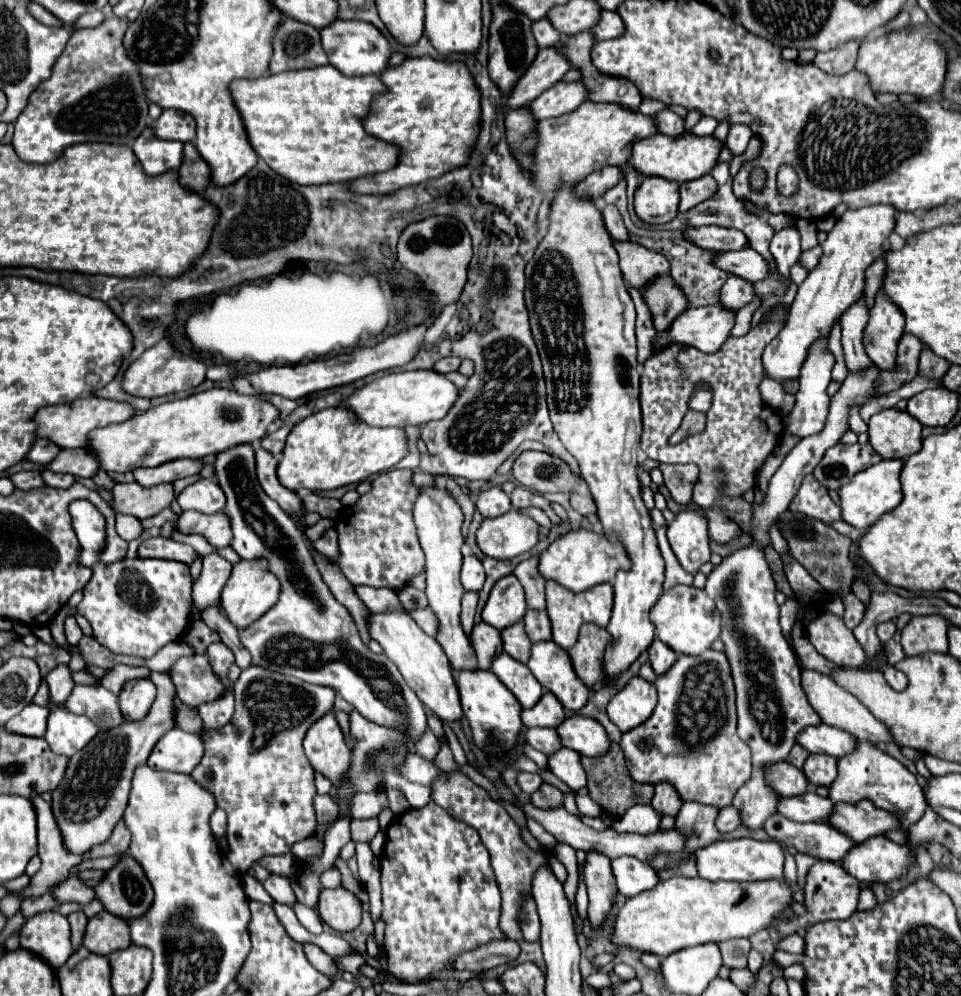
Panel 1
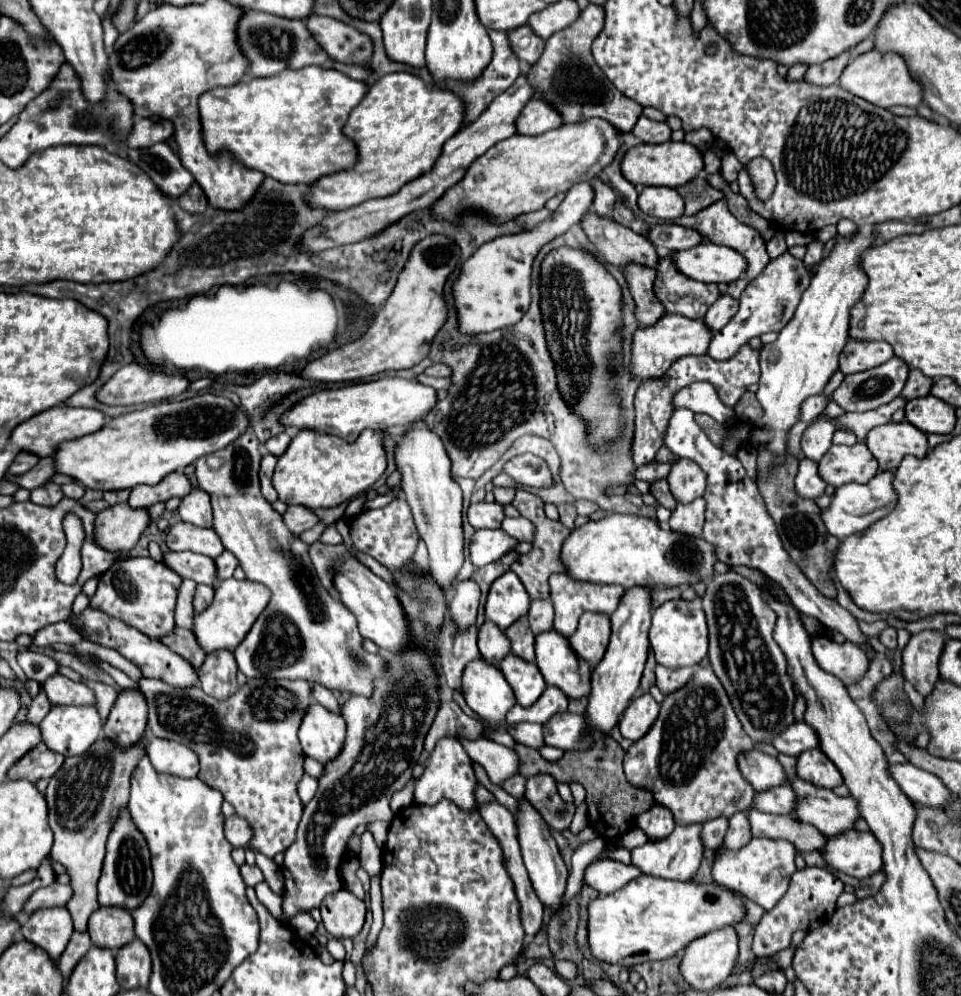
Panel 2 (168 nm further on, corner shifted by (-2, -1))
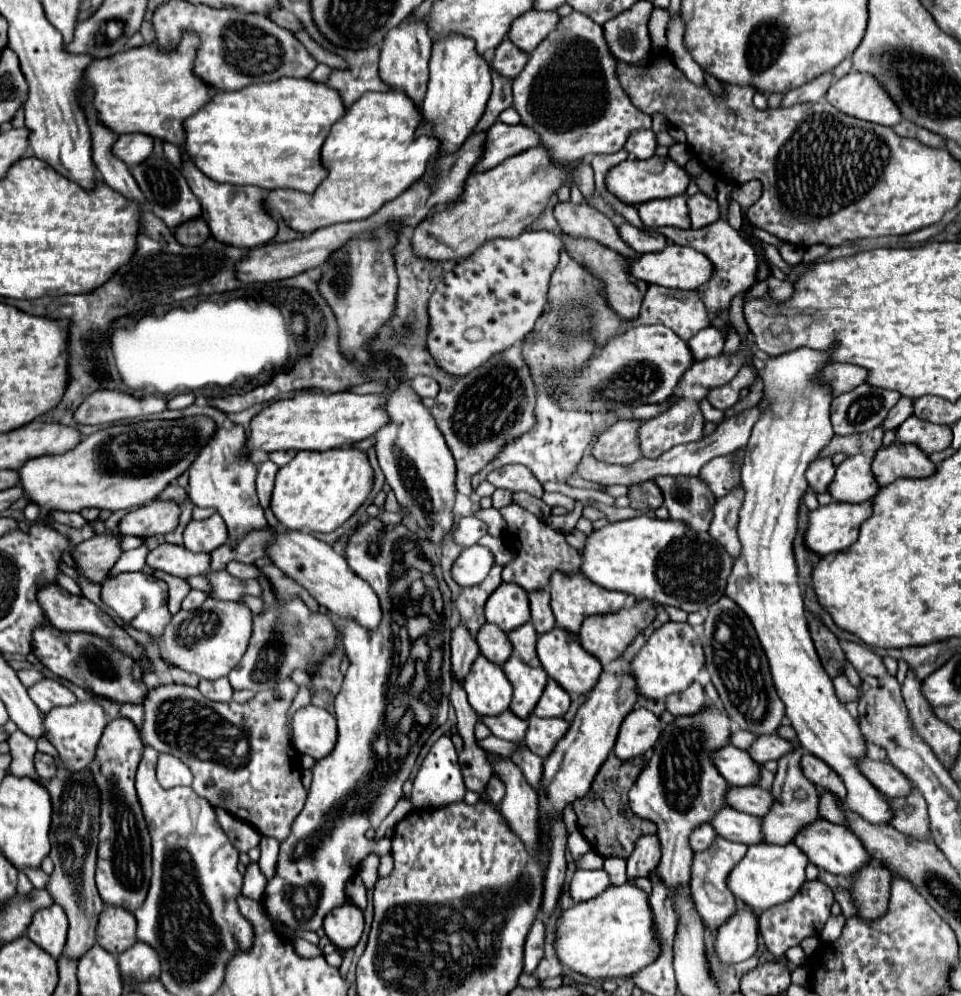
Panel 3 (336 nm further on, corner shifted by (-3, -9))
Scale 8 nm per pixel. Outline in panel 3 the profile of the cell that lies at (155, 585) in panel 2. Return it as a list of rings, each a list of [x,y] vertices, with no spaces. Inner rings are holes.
[[[134,571],[134,573],[118,573],[114,577],[108,577],[102,583],[102,601],[114,609],[120,619],[124,619],[134,629],[140,629],[148,635],[160,637],[164,627],[170,623],[172,615],[168,611],[168,585],[162,579],[156,579],[150,573]]]

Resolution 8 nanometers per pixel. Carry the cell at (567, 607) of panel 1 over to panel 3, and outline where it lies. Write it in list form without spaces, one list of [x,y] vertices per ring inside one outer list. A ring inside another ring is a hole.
[[[554,573],[554,577],[550,579],[550,595],[552,595],[552,611],[558,627],[572,633],[580,631],[580,625],[586,619],[586,615],[618,611],[624,607],[624,599],[626,599],[626,593],[608,591],[598,585],[590,585],[590,581],[582,577],[582,573],[574,573],[574,577],[566,577],[566,573]]]

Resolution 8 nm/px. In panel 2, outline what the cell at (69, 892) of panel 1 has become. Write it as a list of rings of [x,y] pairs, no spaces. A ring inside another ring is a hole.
[[[53,883],[45,889],[37,889],[31,899],[25,903],[23,913],[31,915],[37,909],[45,909],[45,907],[65,907],[69,903],[69,897],[73,897],[73,889],[71,885],[61,885],[61,883]]]

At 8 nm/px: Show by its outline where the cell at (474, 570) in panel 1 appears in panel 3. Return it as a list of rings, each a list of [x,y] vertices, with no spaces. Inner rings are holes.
[[[460,625],[454,627],[452,631],[452,675],[458,683],[464,683],[466,673],[470,671],[470,665],[474,663],[474,659],[478,657],[478,645],[476,641],[470,637],[468,629],[462,629]]]

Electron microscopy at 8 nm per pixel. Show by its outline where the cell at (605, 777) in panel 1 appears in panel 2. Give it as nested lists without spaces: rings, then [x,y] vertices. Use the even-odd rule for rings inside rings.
[[[611,735],[597,737],[591,749],[567,751],[555,763],[545,761],[537,749],[529,749],[525,745],[515,745],[515,751],[517,751],[519,759],[521,759],[519,773],[525,775],[525,777],[533,777],[533,773],[549,773],[559,783],[571,783],[571,781],[581,783],[585,787],[585,791],[587,791],[585,801],[587,801],[589,825],[605,841],[609,841],[613,837],[619,837],[625,831],[629,831],[635,825],[637,815],[651,809],[651,805],[655,803],[653,793],[629,785],[629,781],[627,781],[627,777],[623,773],[623,765],[621,765],[625,751]]]

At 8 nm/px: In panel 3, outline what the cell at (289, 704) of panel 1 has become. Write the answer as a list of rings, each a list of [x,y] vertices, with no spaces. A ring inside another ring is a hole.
[[[288,679],[280,681],[276,689],[260,691],[252,701],[240,705],[234,701],[214,703],[202,697],[202,693],[196,687],[162,685],[158,689],[152,689],[144,701],[146,715],[142,725],[142,739],[146,739],[146,743],[158,753],[168,753],[184,761],[194,775],[192,789],[200,797],[210,801],[210,805],[226,809],[230,815],[252,825],[266,837],[284,841],[290,833],[292,821],[298,817],[306,801],[306,789],[300,781],[300,757],[286,737],[286,711],[290,709],[296,693],[298,685],[292,679]]]

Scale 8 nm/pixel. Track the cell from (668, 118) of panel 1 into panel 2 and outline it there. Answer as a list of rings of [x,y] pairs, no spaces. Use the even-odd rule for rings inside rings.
[[[641,117],[631,133],[643,143],[665,143],[671,139],[673,131],[665,121],[651,121],[647,117]]]

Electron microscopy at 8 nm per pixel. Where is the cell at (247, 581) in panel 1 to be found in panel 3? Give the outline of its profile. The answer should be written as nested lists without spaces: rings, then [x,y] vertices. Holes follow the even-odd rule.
[[[206,599],[196,611],[178,611],[158,639],[160,657],[170,667],[194,673],[200,679],[226,677],[242,659],[252,635],[252,613],[244,603]]]

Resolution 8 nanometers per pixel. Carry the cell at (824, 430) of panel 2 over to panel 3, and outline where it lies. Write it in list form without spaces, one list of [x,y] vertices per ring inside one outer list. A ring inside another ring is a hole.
[[[820,457],[816,459],[810,469],[806,471],[806,479],[808,479],[808,487],[814,491],[814,493],[826,493],[828,491],[828,485],[830,481],[834,479],[834,465],[832,465],[832,459],[830,457]]]

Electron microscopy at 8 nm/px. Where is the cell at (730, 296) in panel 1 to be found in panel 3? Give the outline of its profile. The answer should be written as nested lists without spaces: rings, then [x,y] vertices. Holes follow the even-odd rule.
[[[710,325],[710,327],[702,329],[698,335],[692,337],[688,341],[688,347],[690,347],[694,361],[702,361],[706,357],[716,357],[716,355],[722,353],[724,337],[722,337],[722,333],[718,333],[718,329],[714,329]]]

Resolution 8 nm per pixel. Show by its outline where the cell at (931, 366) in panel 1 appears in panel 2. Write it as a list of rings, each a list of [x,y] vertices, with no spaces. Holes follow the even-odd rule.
[[[913,369],[909,373],[909,379],[907,379],[907,385],[905,389],[901,391],[901,395],[905,399],[915,399],[915,397],[923,397],[923,395],[929,395],[929,389],[933,387],[933,381],[929,381],[929,377],[923,377],[923,373],[917,373],[917,369]]]

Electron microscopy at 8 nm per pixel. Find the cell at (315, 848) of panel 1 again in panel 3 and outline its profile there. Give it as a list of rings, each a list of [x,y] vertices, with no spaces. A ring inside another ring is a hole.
[[[262,837],[260,841],[260,849],[262,849],[262,857],[260,857],[260,869],[262,873],[268,877],[274,875],[274,865],[276,865],[276,859],[278,859],[278,841],[274,837]]]

